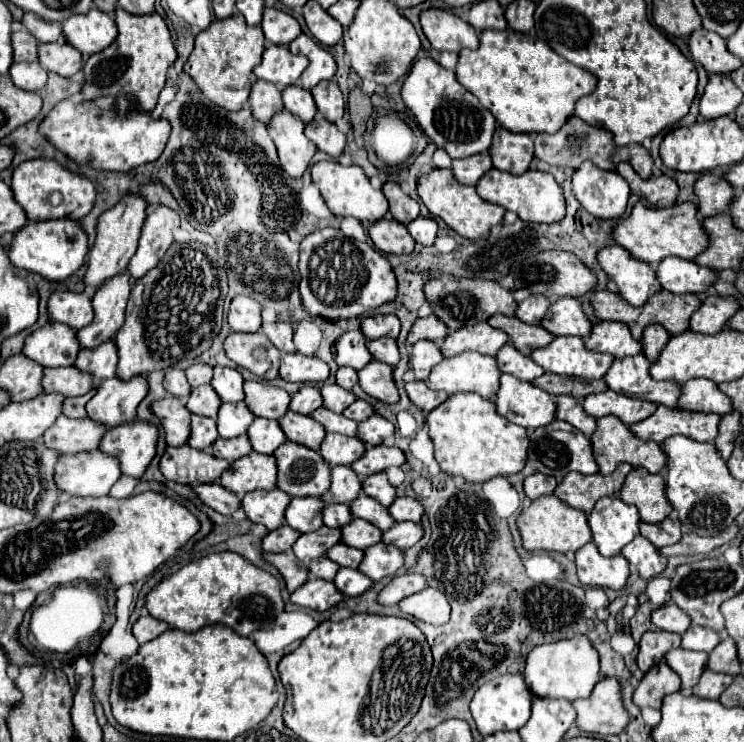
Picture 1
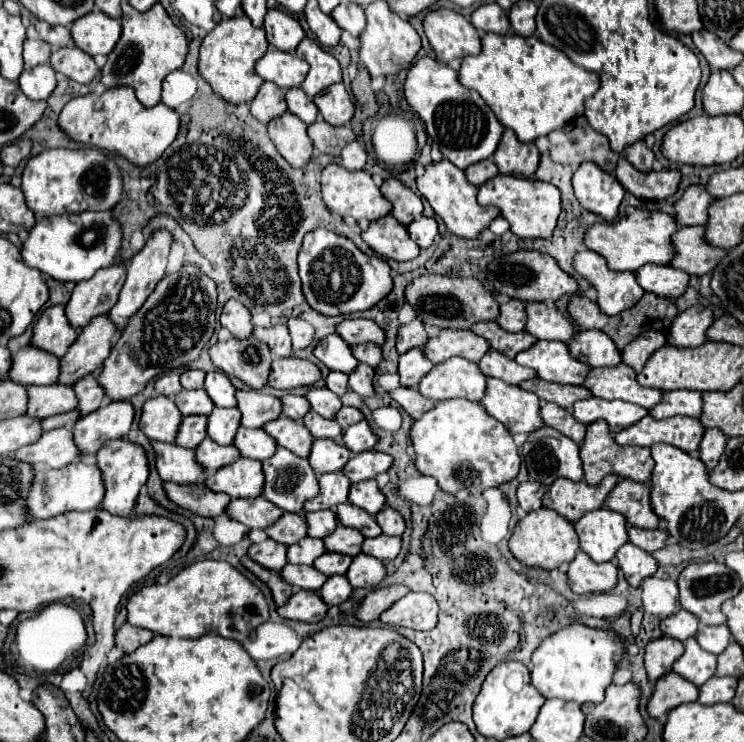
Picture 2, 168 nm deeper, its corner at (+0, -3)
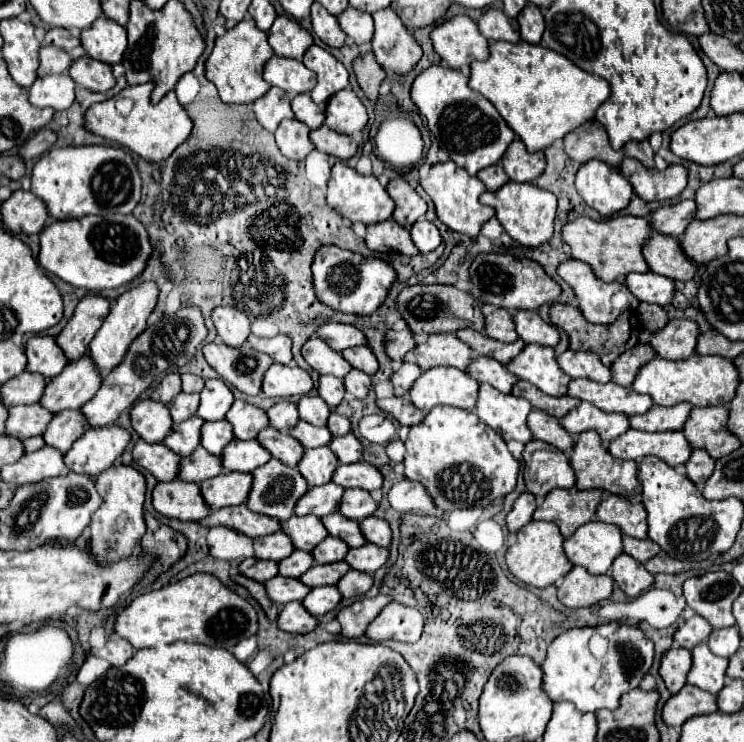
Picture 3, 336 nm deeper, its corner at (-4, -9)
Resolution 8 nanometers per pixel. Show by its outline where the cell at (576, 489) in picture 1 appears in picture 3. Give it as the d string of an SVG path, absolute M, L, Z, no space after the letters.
M557 488L551 490L543 504L535 510L535 520L555 522L565 538L595 518L597 506L603 498L601 490L577 490L577 488Z

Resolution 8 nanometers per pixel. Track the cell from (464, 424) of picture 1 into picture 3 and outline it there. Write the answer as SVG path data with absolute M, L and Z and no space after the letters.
M435 406L421 424L411 428L405 448L405 476L419 480L443 512L483 508L515 490L519 462L507 450L505 440L469 410Z

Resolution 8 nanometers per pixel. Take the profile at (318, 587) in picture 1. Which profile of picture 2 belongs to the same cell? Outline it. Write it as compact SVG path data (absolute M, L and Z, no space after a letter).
M299 590L277 612L279 612L281 618L287 618L287 620L319 622L327 614L327 606L325 606L325 602L321 602L317 592Z

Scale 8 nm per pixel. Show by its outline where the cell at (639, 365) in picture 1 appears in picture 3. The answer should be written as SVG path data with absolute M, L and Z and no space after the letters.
M585 378L571 380L569 384L569 394L587 400L593 406L605 410L605 412L623 412L623 414L645 414L651 406L653 400L647 394L637 394L633 388L617 386L615 382L599 384L599 382L589 382Z

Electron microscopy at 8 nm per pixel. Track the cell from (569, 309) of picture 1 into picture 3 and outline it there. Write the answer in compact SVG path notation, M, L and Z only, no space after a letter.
M517 310L513 312L517 334L527 344L541 344L541 346L557 346L559 344L559 330L545 322L539 312L535 310Z

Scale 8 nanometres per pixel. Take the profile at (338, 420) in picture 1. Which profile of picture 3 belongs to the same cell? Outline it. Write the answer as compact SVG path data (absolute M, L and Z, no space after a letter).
M299 422L293 430L291 436L297 438L305 448L317 448L317 446L327 446L333 438L333 434L329 434L327 428L317 428L317 426L309 426L309 422Z

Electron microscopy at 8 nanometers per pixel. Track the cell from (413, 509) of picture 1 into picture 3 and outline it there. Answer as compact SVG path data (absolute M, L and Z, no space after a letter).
M369 516L361 522L361 532L367 538L367 542L373 542L377 546L389 546L391 544L391 526L387 520Z

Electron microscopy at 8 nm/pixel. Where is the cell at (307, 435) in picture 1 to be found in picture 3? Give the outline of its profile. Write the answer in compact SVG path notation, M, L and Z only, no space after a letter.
M271 426L263 428L257 436L259 444L265 446L273 458L281 460L287 466L297 468L297 462L301 460L301 452L305 452L305 448L289 434L281 432L281 430L273 430Z

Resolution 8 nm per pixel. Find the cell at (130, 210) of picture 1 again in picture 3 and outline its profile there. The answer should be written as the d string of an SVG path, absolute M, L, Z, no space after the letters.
M85 296L67 326L57 336L57 344L63 348L69 360L77 360L87 352L89 342L101 328L105 316L111 310L111 302L105 296Z

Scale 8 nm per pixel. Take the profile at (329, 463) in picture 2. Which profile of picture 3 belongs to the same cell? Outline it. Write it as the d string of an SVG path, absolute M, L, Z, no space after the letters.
M319 446L313 450L305 450L299 462L299 472L309 482L309 486L321 486L331 480L337 466L339 458L333 454L333 450L329 450L329 446Z

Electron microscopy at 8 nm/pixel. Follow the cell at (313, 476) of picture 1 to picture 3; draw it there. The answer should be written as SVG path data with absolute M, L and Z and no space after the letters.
M277 458L253 470L253 488L249 492L247 508L259 514L285 520L293 516L297 500L309 490L305 478L297 468L289 468Z

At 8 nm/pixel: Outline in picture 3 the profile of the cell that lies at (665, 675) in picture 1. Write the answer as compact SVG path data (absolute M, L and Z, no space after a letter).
M685 684L677 694L673 694L661 712L661 718L669 726L681 726L687 718L697 714L711 714L717 710L717 698L701 688Z

